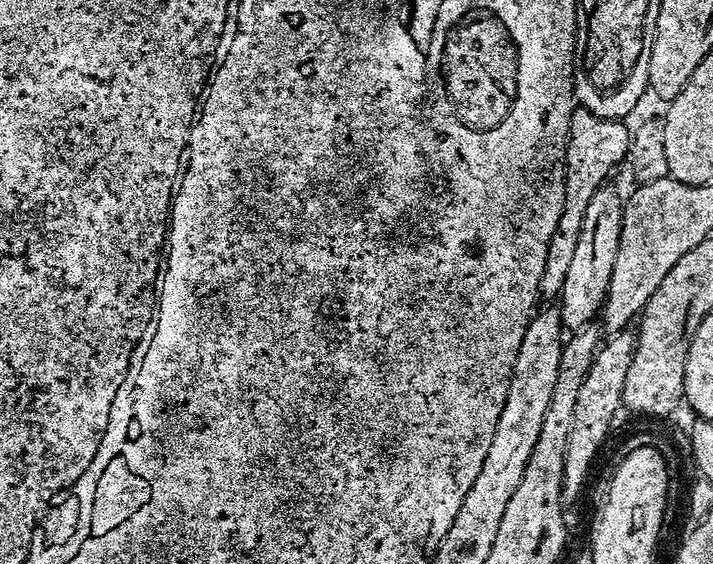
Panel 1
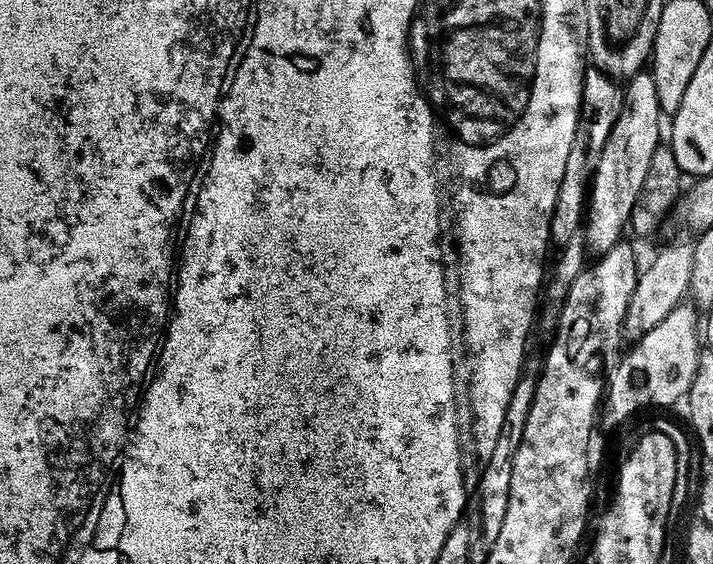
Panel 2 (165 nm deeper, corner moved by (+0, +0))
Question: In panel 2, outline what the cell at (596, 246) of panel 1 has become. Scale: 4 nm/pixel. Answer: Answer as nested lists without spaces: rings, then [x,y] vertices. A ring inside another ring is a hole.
[[[651,71],[635,72],[623,85],[624,109],[610,130],[610,139],[600,155],[596,175],[592,177],[590,199],[586,205],[586,225],[582,230],[589,253],[603,254],[621,243],[620,236],[629,227],[634,202],[646,182],[646,170],[650,170],[650,160],[654,150],[661,147],[660,120],[662,113],[658,106],[658,90],[654,86]]]

